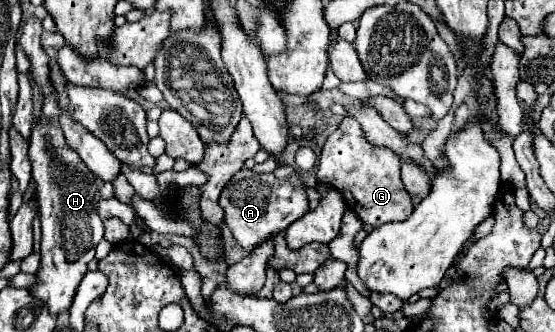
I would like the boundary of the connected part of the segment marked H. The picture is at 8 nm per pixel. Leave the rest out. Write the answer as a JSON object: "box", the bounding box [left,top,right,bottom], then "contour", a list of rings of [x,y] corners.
{"box":[20,17,104,315],"contour":[[[30,17],[24,23],[20,33],[20,45],[30,59],[32,81],[42,89],[42,95],[44,95],[42,115],[40,115],[40,121],[34,123],[32,127],[30,149],[28,149],[28,157],[32,163],[32,177],[36,179],[36,197],[38,197],[40,221],[42,221],[42,249],[40,249],[42,267],[36,273],[38,285],[32,287],[32,295],[40,301],[46,301],[50,307],[50,313],[58,315],[72,305],[74,293],[82,277],[88,273],[86,265],[90,263],[90,259],[94,259],[96,245],[104,237],[104,225],[96,213],[96,203],[100,201],[100,189],[104,183],[102,179],[98,179],[94,173],[86,169],[78,153],[72,151],[64,141],[64,135],[58,123],[60,119],[58,93],[50,81],[48,55],[44,53],[40,45],[40,33],[42,33],[42,25],[40,25],[40,19],[36,17]]]}

